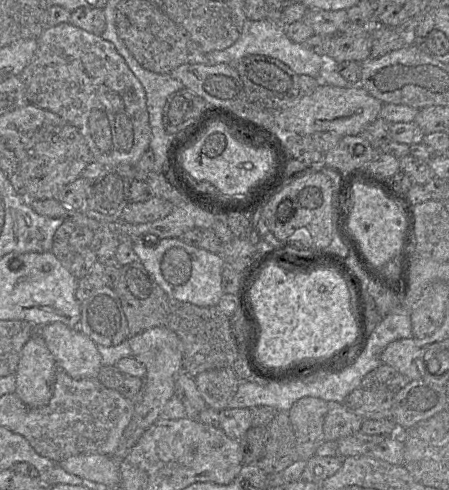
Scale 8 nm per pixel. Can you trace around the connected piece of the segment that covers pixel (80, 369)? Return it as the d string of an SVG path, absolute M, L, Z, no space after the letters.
M53 322L37 327L49 351L53 355L57 367L75 379L97 378L102 366L101 355L96 344L78 328L69 328L61 322Z

